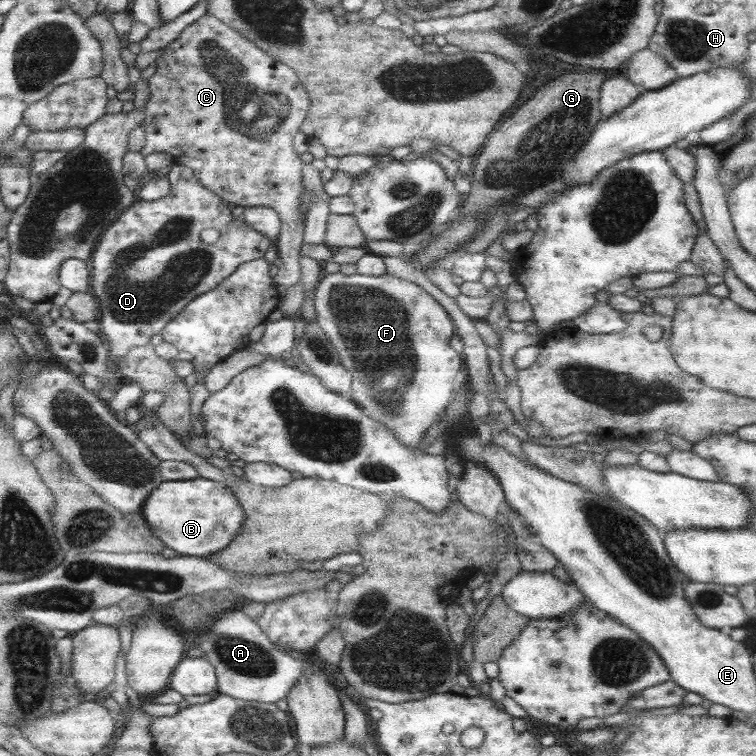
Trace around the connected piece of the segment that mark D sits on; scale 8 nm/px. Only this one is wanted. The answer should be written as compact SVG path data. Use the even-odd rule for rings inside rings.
M171 164L166 179L168 193L155 200L135 200L125 208L100 234L87 263L90 268L88 290L97 300L99 331L108 344L109 361L115 371L118 360L131 347L147 344L190 300L215 288L241 264L262 258L269 246L268 238L249 228L241 215L234 218L229 204L199 184L185 165ZM205 228L219 232L212 244L204 243L199 237Z

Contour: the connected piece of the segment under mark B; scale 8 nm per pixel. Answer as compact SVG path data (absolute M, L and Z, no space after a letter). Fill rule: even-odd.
M199 476L193 480L164 481L149 493L141 508L139 514L153 536L165 547L174 550L177 556L203 558L223 550L239 533L239 529L243 525L243 519L245 519L245 513L239 508L231 490Z

